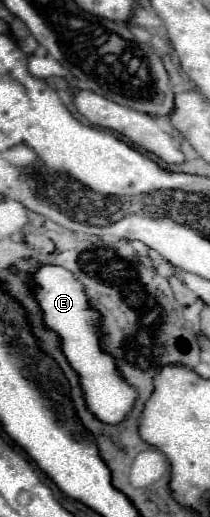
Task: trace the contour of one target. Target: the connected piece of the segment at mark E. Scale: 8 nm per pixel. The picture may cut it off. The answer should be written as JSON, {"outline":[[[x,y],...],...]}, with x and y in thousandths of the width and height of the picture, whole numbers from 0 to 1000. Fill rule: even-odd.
{"outline":[[[290,515],[186,518],[186,526],[157,534],[157,549],[167,549],[167,576],[205,600],[205,619],[224,634],[262,638],[290,650],[300,658],[290,673],[329,704],[348,708],[348,716],[367,716],[386,731],[386,750],[424,793],[510,820],[576,816],[633,785],[643,754],[567,727],[538,692],[481,681],[471,638],[462,638],[481,615],[452,600],[414,592],[414,573],[395,565],[395,553],[357,542],[338,526],[319,526]]]}

